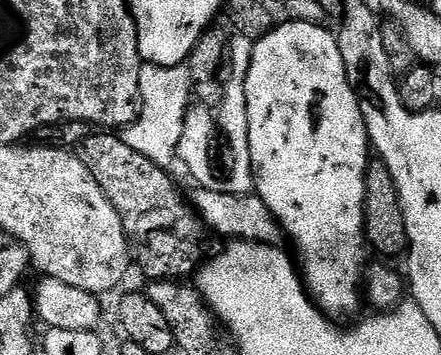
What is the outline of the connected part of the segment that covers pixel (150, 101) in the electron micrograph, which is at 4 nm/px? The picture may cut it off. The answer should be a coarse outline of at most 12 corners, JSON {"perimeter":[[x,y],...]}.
{"perimeter":[[142,63],[121,140],[168,169],[194,99],[185,66]]}

